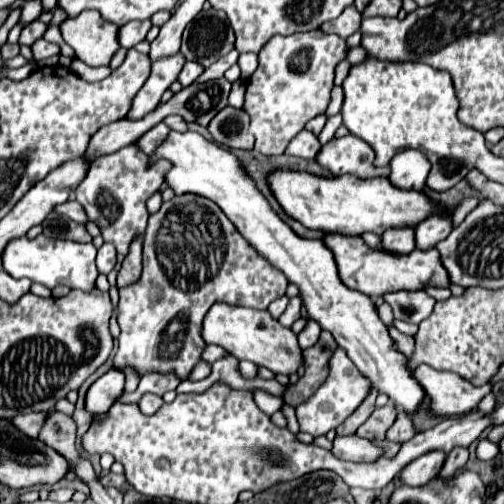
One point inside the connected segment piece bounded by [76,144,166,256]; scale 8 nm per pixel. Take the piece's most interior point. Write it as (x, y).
(114, 191)

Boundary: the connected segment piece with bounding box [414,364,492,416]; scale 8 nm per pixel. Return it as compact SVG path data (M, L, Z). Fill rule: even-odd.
M418 366L414 376L432 398L432 412L438 416L462 416L472 412L478 402L492 390L490 384L474 386L454 372L434 370L432 366Z

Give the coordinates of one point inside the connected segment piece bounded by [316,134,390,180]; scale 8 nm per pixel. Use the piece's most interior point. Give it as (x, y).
(348, 155)

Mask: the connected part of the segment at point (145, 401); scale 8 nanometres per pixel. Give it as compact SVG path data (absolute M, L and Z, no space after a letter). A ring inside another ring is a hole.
M144 394L142 398L140 398L140 402L138 402L138 406L140 406L140 410L142 410L142 414L154 414L160 406L162 406L162 398L160 396L156 396L156 394Z

